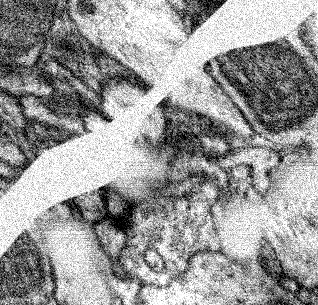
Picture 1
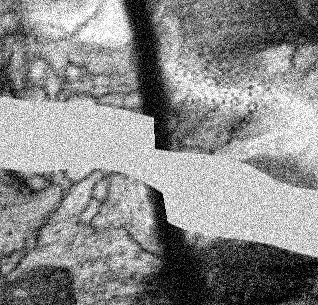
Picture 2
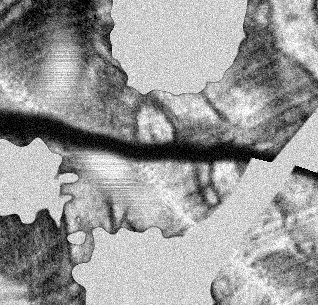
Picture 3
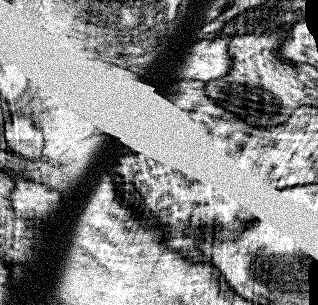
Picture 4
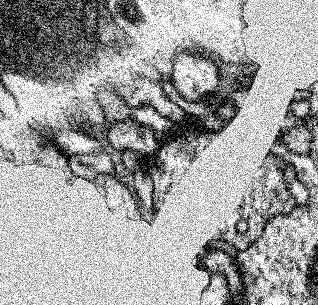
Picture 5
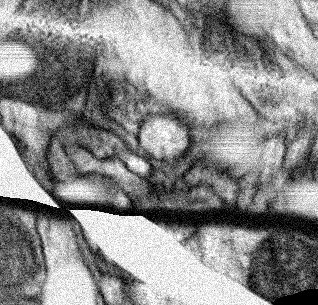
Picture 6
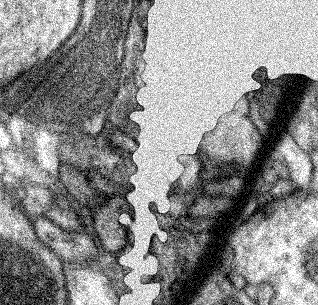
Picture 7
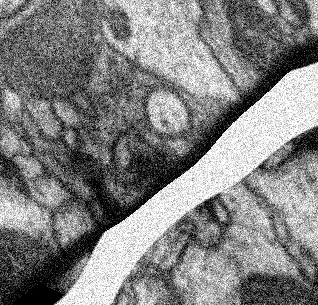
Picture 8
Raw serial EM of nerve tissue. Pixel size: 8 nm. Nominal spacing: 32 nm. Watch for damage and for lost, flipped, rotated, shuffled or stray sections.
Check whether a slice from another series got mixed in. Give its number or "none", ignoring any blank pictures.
4

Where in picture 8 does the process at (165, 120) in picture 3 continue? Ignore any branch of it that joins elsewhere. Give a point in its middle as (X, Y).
(165, 111)

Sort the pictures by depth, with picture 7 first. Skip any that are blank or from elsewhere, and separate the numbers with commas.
7, 1, 6, 5, 2, 3, 8

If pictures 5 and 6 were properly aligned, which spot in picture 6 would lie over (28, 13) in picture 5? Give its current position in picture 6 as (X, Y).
(40, 50)

